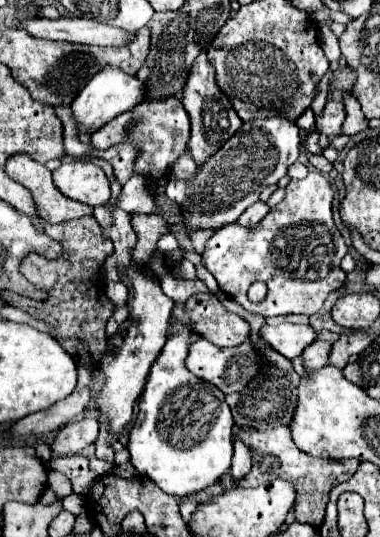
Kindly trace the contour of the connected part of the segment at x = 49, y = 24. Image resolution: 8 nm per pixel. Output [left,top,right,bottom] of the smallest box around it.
[18,18,134,46]

